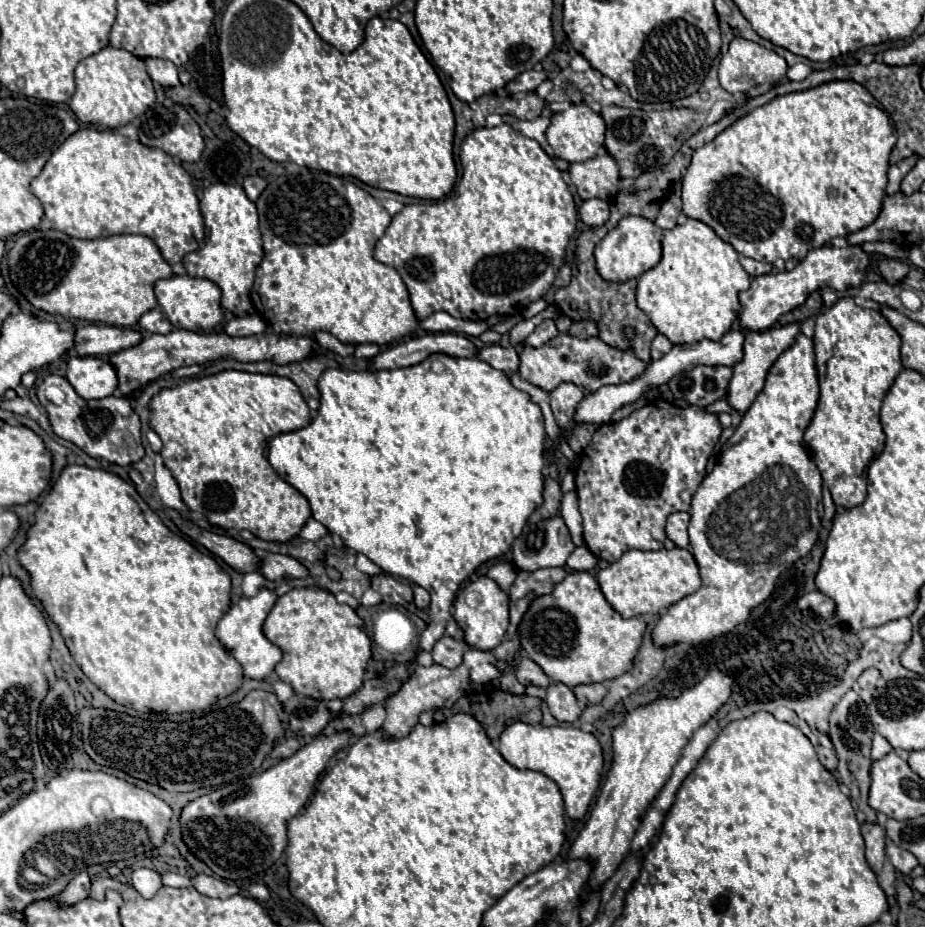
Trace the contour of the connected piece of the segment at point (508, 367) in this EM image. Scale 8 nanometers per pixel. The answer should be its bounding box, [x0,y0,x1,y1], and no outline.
[479,344,519,372]

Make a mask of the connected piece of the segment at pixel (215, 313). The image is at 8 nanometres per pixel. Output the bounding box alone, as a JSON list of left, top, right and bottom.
[153,276,223,332]

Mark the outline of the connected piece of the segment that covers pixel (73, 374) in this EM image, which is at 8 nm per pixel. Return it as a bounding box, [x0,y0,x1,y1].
[67,356,119,400]

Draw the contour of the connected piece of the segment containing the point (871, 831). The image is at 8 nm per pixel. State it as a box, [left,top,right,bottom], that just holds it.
[861,822,885,872]

